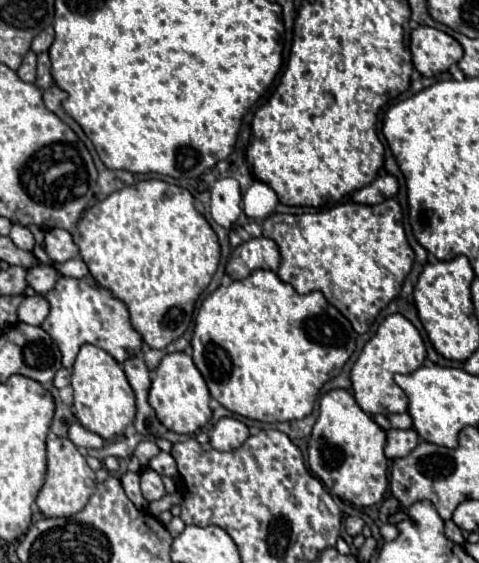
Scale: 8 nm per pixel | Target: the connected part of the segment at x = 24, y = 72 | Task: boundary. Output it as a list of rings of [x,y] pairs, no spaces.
[[[28,51],[22,59],[22,65],[18,67],[18,77],[26,83],[34,83],[36,79],[36,53],[34,51]]]

